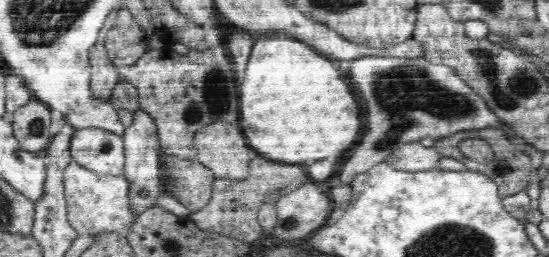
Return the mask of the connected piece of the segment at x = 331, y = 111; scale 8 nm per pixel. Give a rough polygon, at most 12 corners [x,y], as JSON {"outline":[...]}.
{"outline":[[256,41],[238,84],[251,147],[341,155],[363,129],[339,65]]}

